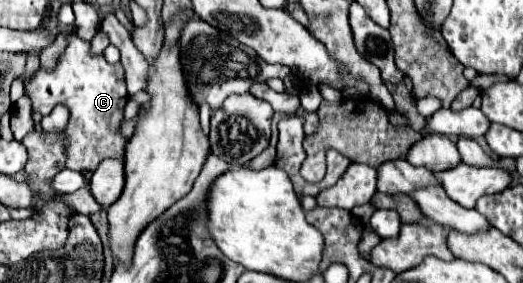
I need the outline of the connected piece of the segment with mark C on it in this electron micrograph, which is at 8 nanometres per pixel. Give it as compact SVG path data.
M74 33L68 37L68 47L60 57L56 69L38 71L32 83L26 85L26 93L32 99L32 107L42 115L48 115L56 105L70 109L65 133L67 136L66 167L80 173L92 173L102 159L124 159L126 139L122 139L120 125L124 119L124 107L128 91L124 83L124 69L120 63L108 63L104 55L90 55L90 43L82 41Z

